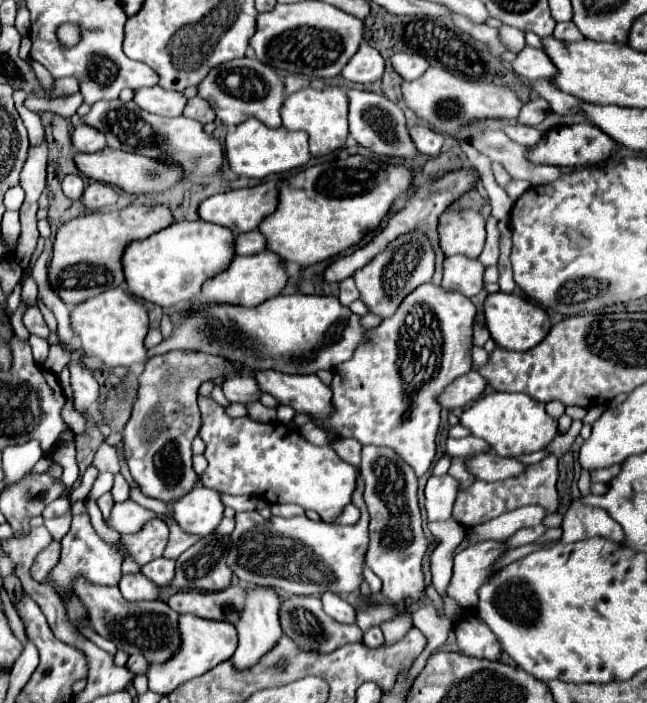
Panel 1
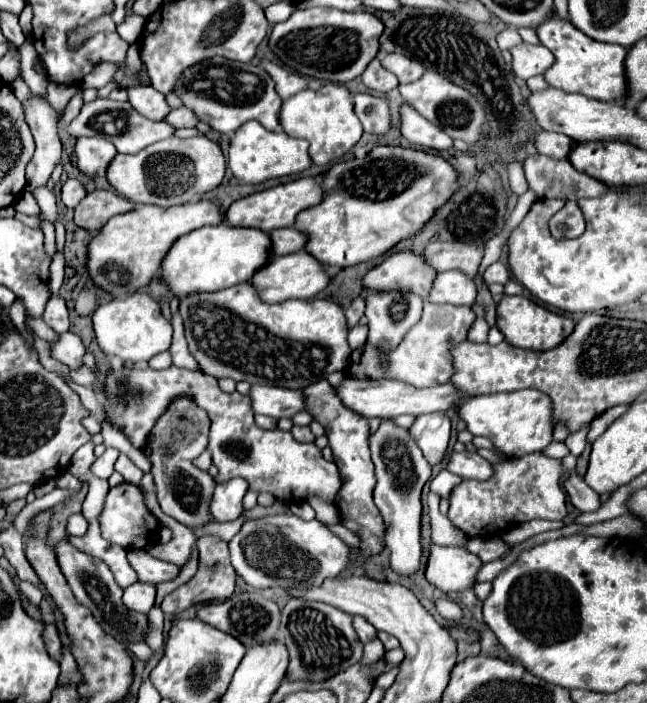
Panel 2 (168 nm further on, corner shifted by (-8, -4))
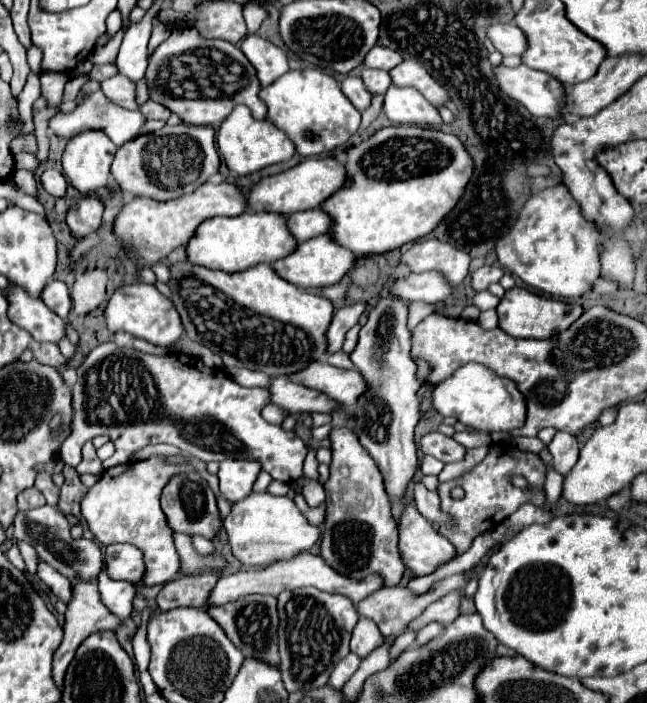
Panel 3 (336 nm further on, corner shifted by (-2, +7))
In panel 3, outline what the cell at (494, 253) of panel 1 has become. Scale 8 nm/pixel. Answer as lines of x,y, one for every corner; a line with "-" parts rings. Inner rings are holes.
498,264
482,266
482,268
478,268
478,270
472,272
472,288
474,288
476,292
482,292
482,290
486,290
492,282
498,282
502,276
504,276
504,270
502,270

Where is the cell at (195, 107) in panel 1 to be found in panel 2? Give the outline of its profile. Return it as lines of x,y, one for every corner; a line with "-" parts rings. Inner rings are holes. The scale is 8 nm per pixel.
178,107
178,109
170,111
168,119
164,119
164,121
174,123
174,127
196,127
198,125
196,113
192,113
192,109
188,109
188,107

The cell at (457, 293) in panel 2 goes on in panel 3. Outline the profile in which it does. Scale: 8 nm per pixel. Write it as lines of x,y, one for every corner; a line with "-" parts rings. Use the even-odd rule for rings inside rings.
424,272
424,274
408,274
404,278
394,278
390,294
406,302
420,300
428,304
440,304
452,294
452,288
446,288
446,280
442,280
436,272

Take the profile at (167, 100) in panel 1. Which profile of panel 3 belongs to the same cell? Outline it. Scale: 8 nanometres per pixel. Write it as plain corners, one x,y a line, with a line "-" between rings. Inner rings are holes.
118,74
114,78
108,78
108,80
102,80
100,82
100,90
116,106
122,106
126,110
138,108
138,104
136,104
136,84
130,82
122,74

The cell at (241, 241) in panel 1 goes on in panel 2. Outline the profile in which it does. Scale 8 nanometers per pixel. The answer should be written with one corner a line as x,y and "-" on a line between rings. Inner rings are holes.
294,227
276,229
268,235
272,239
272,253
274,255
288,255
288,253
296,253
296,251
304,249
306,237
300,231
296,231

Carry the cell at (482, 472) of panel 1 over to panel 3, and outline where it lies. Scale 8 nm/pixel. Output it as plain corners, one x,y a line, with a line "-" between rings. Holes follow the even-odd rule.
428,432
428,434
424,434
420,438
420,450
424,454
430,454
430,456
442,460
444,464
448,464
448,462
460,462
464,458
464,452
466,452
456,440
444,436
440,432

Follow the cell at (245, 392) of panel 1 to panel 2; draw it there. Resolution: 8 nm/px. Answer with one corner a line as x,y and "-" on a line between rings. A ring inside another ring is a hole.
252,385
250,387
252,411
262,413
274,419
292,417
294,413
304,409
304,397
300,391
284,389
284,387
268,387
268,385

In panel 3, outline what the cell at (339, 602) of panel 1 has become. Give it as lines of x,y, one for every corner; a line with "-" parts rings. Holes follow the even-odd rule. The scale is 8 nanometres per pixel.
360,618
352,632
350,652
356,654
360,660
364,660
374,648
378,648
382,644
384,644
384,636
380,634
378,626
368,618

